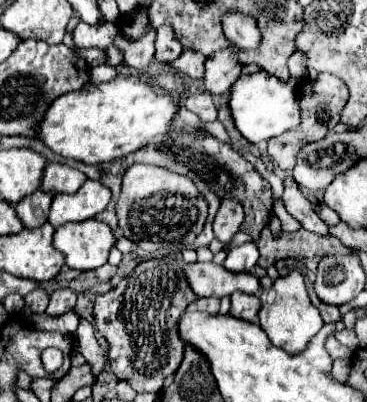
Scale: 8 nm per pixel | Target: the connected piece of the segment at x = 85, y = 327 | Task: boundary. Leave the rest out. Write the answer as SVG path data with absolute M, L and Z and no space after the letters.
M82 318L74 338L76 338L76 352L80 352L86 358L86 362L92 366L94 376L98 376L104 370L106 360L104 360L104 350L102 350L102 346L96 340L94 326L88 320Z

